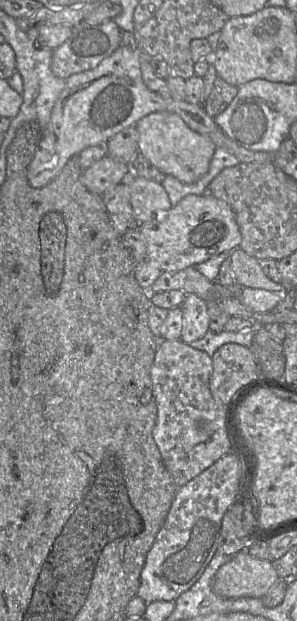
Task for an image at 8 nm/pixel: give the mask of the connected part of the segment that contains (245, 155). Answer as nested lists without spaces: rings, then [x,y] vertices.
[[[120,45],[112,54],[110,54],[108,57],[104,58],[97,65],[97,67],[95,67],[94,69],[90,69],[90,70],[80,72],[80,73],[72,74],[67,79],[65,79],[64,89],[61,91],[61,93],[58,96],[56,102],[54,103],[54,106],[52,108],[51,115],[50,115],[50,120],[49,120],[49,122],[48,122],[48,124],[45,128],[45,132],[44,132],[44,134],[46,132],[49,132],[50,134],[52,134],[55,137],[54,146],[53,146],[52,149],[41,148],[40,146],[38,146],[37,149],[35,150],[35,153],[33,155],[33,158],[32,158],[31,162],[28,165],[27,179],[28,179],[29,184],[32,187],[41,188],[41,187],[45,186],[52,178],[54,178],[59,173],[59,171],[64,167],[64,165],[67,163],[67,161],[72,156],[78,155],[83,149],[89,147],[89,146],[98,144],[102,141],[108,141],[117,132],[121,131],[122,129],[124,129],[128,126],[135,125],[136,122],[139,121],[144,116],[146,116],[150,113],[153,113],[153,112],[158,112],[158,111],[168,111],[168,112],[173,112],[173,113],[178,114],[192,130],[194,130],[194,131],[200,133],[201,135],[211,139],[214,142],[214,144],[216,145],[216,147],[221,147],[222,149],[228,151],[229,153],[231,153],[232,155],[237,157],[237,159],[240,162],[246,162],[246,163],[250,163],[250,162],[264,163],[264,162],[270,162],[270,161],[273,162],[273,154],[274,153],[268,153],[268,152],[265,152],[265,151],[248,150],[246,148],[243,148],[243,147],[239,146],[235,141],[230,139],[222,131],[222,129],[216,124],[214,118],[209,116],[205,112],[202,105],[200,105],[200,104],[191,104],[191,103],[189,103],[185,100],[184,101],[176,101],[173,98],[164,99],[159,94],[151,92],[143,82],[142,74],[141,74],[140,60],[141,60],[141,49],[140,48],[139,49],[132,49],[132,48]]]

